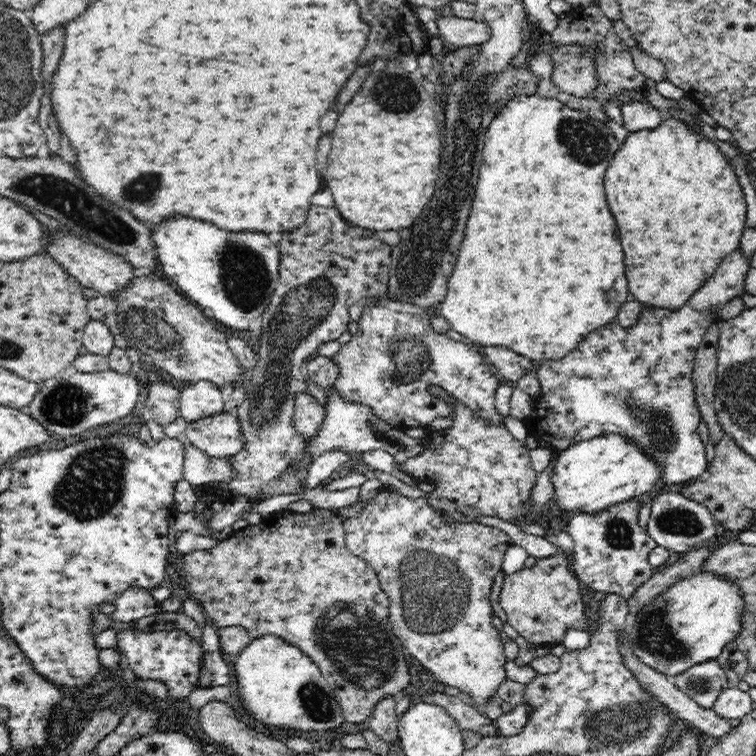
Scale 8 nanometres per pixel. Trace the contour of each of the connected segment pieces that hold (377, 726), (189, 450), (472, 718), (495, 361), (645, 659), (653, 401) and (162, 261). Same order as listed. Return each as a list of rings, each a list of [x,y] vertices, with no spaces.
[[[393,697],[381,700],[376,704],[374,712],[369,718],[369,728],[374,732],[375,736],[382,741],[386,741],[392,745],[401,744],[398,736],[398,718],[394,711],[396,701]]]
[[[184,433],[177,438],[183,442],[183,478],[193,486],[208,484],[212,481],[228,481],[232,478],[231,464],[228,459],[208,456],[187,440]]]
[[[432,692],[432,700],[426,698],[435,705],[441,706],[464,730],[478,732],[482,737],[496,737],[494,720],[491,720],[478,709],[462,702],[457,696],[446,693]]]
[[[480,346],[480,353],[488,358],[488,362],[497,370],[502,381],[515,385],[526,372],[532,369],[529,358],[520,357],[519,354],[502,346]]]
[[[700,571],[693,573],[688,578],[681,578],[662,591],[657,597],[646,603],[636,614],[628,640],[632,652],[640,662],[673,678],[691,669],[694,665],[717,659],[722,650],[730,645],[740,635],[743,626],[744,590],[738,586],[739,581],[724,578],[724,575],[713,572]]]
[[[742,251],[731,252],[716,272],[684,302],[679,309],[644,307],[634,326],[622,327],[616,322],[589,333],[577,350],[560,360],[542,361],[535,374],[540,391],[532,396],[532,412],[523,422],[528,435],[542,440],[551,451],[566,450],[577,442],[596,435],[620,434],[645,448],[652,459],[662,465],[660,488],[673,489],[681,482],[690,482],[707,469],[706,448],[698,434],[700,411],[693,389],[693,364],[697,347],[710,322],[720,314],[726,302],[741,297],[746,290],[744,281],[750,272],[750,260]]]
[[[172,216],[152,226],[152,240],[160,270],[167,280],[177,287],[183,297],[201,308],[207,317],[226,325],[231,331],[248,330],[250,324],[258,322],[280,280],[279,245],[270,241],[268,233],[226,232],[212,222],[202,222],[188,216]]]

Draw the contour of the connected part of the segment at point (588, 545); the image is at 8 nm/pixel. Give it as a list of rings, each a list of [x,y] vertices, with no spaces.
[[[628,499],[628,502],[614,504],[608,510],[596,511],[596,514],[576,511],[571,516],[565,531],[574,541],[569,554],[579,584],[586,584],[593,591],[613,592],[629,599],[638,586],[643,586],[655,576],[648,556],[657,545],[646,528],[638,524],[638,510],[640,502]]]

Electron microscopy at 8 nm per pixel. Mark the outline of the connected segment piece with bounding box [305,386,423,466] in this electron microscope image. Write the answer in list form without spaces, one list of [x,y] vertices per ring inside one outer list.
[[[328,386],[326,391],[328,391],[328,395],[327,402],[324,405],[322,426],[318,428],[314,438],[305,441],[312,460],[314,457],[334,449],[344,449],[354,455],[369,450],[384,450],[392,454],[395,465],[398,466],[423,451],[422,439],[414,439],[406,435],[405,430],[394,428],[387,422],[379,420],[369,406],[355,404],[355,402],[345,402],[333,390],[333,386]]]

